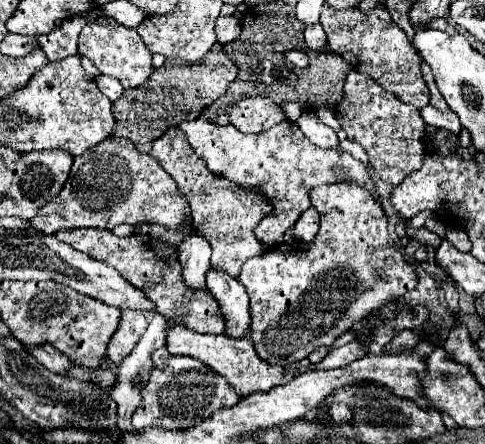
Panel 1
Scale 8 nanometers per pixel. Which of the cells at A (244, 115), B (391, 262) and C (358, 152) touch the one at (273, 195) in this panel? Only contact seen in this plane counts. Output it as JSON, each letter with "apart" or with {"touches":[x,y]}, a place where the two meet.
{"A":{"touches":[255,132]},"B":{"touches":[341,182]},"C":{"touches":[352,156]}}

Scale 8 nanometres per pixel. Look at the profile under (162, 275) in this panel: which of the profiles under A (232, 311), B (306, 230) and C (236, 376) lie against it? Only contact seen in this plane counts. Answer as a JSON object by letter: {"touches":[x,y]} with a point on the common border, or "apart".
{"A":{"touches":[219,309]},"B":"apart","C":{"touches":[194,330]}}

